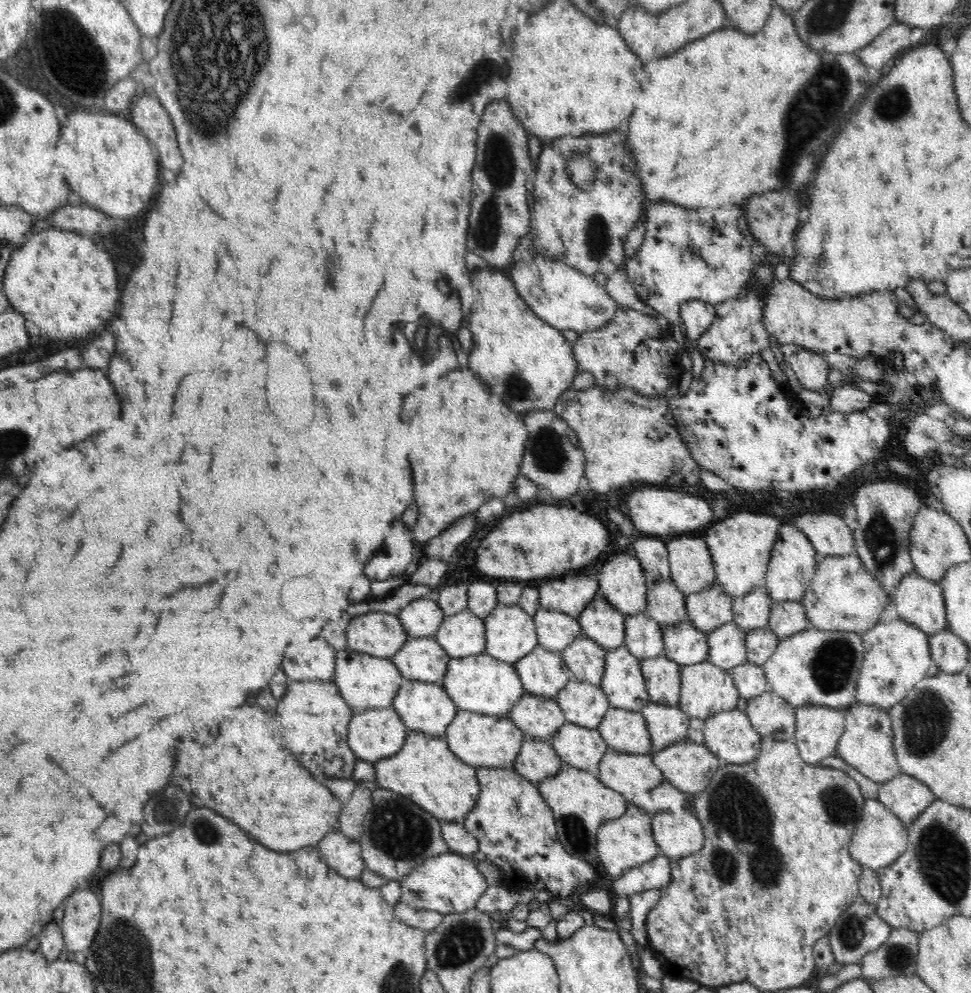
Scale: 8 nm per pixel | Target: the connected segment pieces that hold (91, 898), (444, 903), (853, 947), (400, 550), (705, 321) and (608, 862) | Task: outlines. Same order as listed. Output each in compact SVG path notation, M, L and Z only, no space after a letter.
M78 890L65 898L63 904L61 929L65 948L86 953L100 926L101 902L94 892Z
M452 852L432 856L400 881L401 901L412 908L431 910L441 915L460 914L476 909L478 899L488 888L486 878L478 870L477 863L471 856Z
M861 899L850 903L850 906L836 920L836 925L829 933L829 942L833 956L840 964L858 964L866 953L874 952L888 940L891 928L877 913L877 905Z
M398 522L392 526L392 536L394 532L400 536L398 548L394 546L394 540L390 538L390 554L386 548L382 548L364 566L364 574L370 580L388 580L392 576L398 576L414 560L412 531L402 526L402 522Z
M692 300L683 303L679 311L680 320L684 332L692 341L698 341L698 338L710 328L710 324L714 322L715 306L698 300Z
M628 804L620 818L606 821L598 828L596 836L597 859L612 878L620 878L627 870L640 866L660 854L659 846L651 833L651 817L644 809Z

